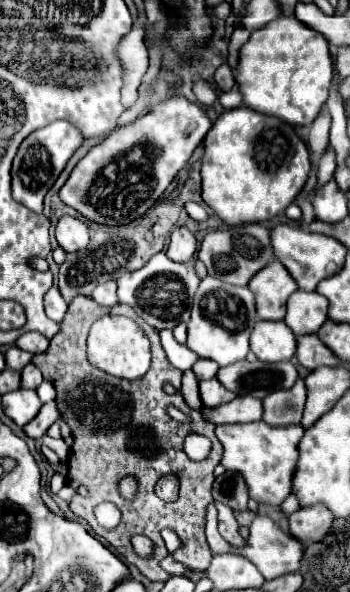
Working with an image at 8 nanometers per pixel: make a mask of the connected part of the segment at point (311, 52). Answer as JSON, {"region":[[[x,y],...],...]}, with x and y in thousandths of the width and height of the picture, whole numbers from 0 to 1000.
{"region":[[[800,27],[766,44],[749,44],[720,54],[714,68],[686,81],[686,101],[674,115],[674,139],[697,159],[697,176],[749,193],[777,193],[829,213],[886,213],[914,193],[926,172],[943,159],[943,142],[954,132],[954,95],[943,71],[926,57],[880,47],[840,27]]]}

